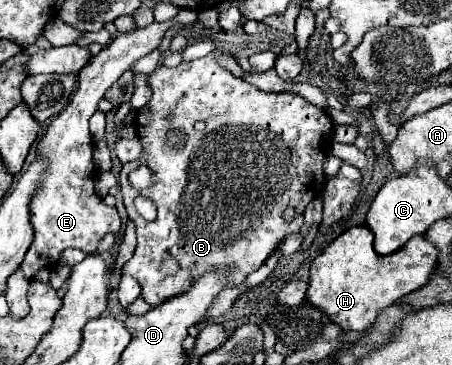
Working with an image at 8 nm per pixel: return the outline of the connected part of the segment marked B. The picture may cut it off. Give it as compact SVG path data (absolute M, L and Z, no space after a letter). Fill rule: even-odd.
M214 50L204 58L182 62L176 68L158 64L158 68L148 74L152 98L136 112L136 134L142 142L144 154L140 160L122 166L118 182L128 216L136 222L138 246L134 256L124 264L122 274L140 282L142 298L150 306L164 302L174 294L182 294L198 274L214 266L228 266L232 270L230 286L242 284L244 278L258 270L286 236L300 230L306 204L322 194L326 182L322 162L330 152L334 134L334 122L328 112L316 108L298 94L270 94L258 90L220 66L216 60L220 54L224 54L224 50ZM168 132L186 134L186 144L172 146L168 142ZM142 164L154 172L156 184L148 190L134 190L128 184L128 172ZM136 196L148 196L156 204L158 218L154 222L148 222L138 214L134 206ZM288 206L296 210L292 222L282 218Z

